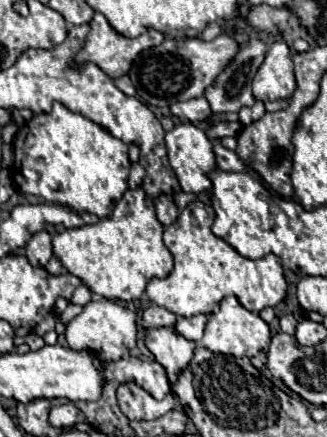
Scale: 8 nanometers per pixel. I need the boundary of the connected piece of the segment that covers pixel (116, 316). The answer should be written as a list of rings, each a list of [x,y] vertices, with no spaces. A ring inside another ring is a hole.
[[[90,300],[84,310],[66,324],[66,340],[68,346],[74,350],[94,348],[94,352],[102,352],[106,360],[116,362],[120,360],[130,348],[136,346],[136,314],[126,306],[112,302],[112,300]]]

